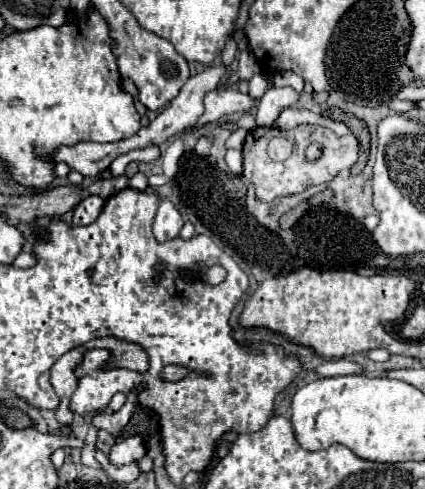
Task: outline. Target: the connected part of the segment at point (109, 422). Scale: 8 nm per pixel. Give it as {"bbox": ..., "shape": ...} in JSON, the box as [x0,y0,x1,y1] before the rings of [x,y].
{"bbox":[93,388,141,436],"shape":[[[141,388],[133,390],[133,394],[127,396],[127,402],[125,402],[125,406],[123,406],[119,412],[113,412],[113,414],[105,414],[105,412],[95,414],[95,416],[93,416],[93,424],[95,424],[97,428],[101,428],[101,430],[107,430],[107,432],[113,434],[113,436],[123,434],[125,424],[129,422],[133,410],[137,408],[137,392],[139,392],[139,390],[141,390]]]}

